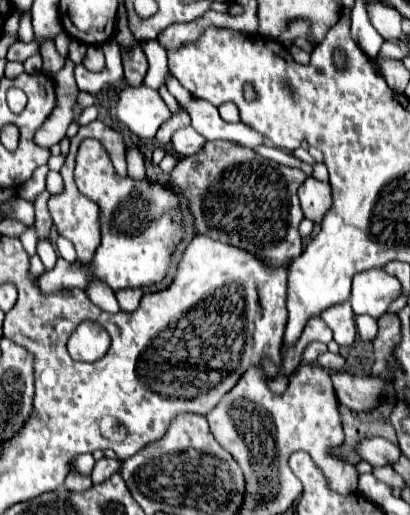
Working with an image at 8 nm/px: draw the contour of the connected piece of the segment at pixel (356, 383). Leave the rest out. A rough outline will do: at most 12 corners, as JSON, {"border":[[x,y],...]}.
{"border":[[330,374],[340,404],[356,412],[376,408],[382,378]]}

